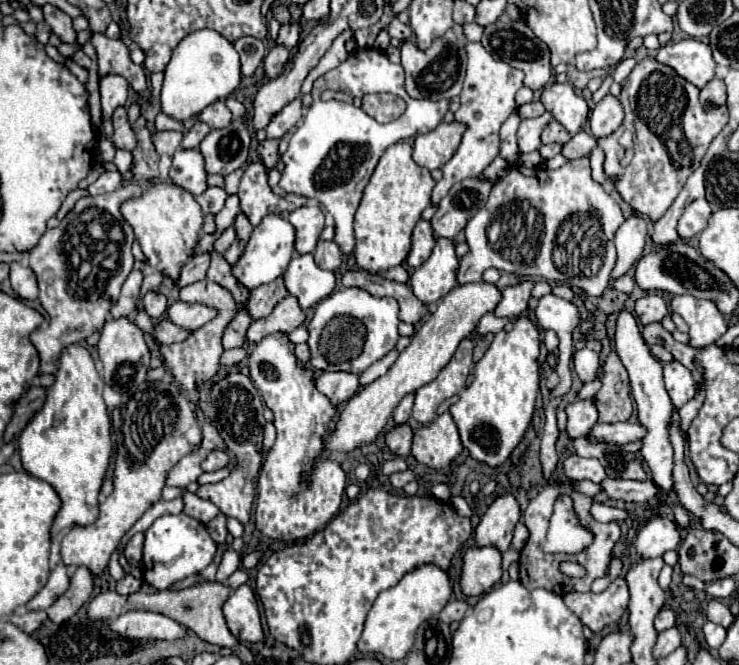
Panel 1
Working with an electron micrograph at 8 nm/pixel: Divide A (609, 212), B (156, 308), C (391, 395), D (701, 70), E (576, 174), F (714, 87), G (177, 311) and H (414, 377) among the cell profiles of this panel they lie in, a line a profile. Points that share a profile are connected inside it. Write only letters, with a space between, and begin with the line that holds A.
A E
B
C H
D
F
G

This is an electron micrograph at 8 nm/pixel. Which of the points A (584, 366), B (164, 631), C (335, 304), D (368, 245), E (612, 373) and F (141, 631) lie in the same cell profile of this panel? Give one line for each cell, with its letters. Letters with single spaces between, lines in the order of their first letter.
A
B F
C
D
E

